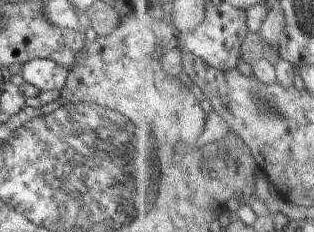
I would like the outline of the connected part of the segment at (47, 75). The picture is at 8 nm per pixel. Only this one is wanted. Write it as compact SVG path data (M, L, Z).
M37 58L23 65L20 74L39 91L57 91L65 86L69 69L52 59Z

